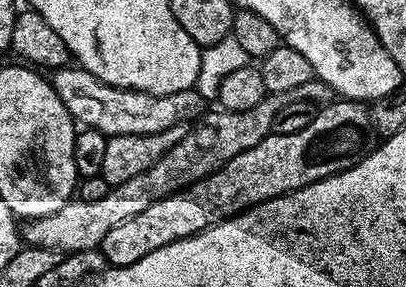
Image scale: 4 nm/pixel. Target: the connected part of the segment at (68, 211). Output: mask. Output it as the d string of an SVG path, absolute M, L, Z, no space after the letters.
M314 77L307 85L299 85L299 89L291 89L282 95L266 94L259 105L252 109L243 109L243 113L234 111L206 110L188 128L186 136L165 153L149 169L136 173L122 184L110 186L107 197L100 201L83 201L76 197L68 200L63 209L55 209L47 217L29 218L20 224L19 234L30 247L42 247L52 251L70 253L81 250L100 248L103 237L115 229L115 225L123 225L123 221L131 221L143 209L155 205L155 201L163 201L163 197L173 195L192 183L203 181L211 173L215 173L231 157L239 157L239 153L247 153L247 149L255 149L259 141L263 141L272 132L275 115L293 100L305 100L316 105L325 105L334 98L334 91L328 85Z

